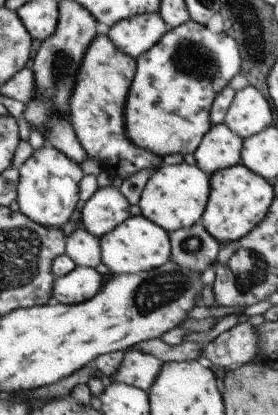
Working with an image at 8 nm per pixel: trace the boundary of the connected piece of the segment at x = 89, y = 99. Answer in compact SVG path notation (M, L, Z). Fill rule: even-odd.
M98 34L87 48L69 104L73 132L87 158L98 160L106 174L123 180L138 170L161 166L162 159L136 147L126 135L124 106L136 71L136 59L112 43L108 34Z

